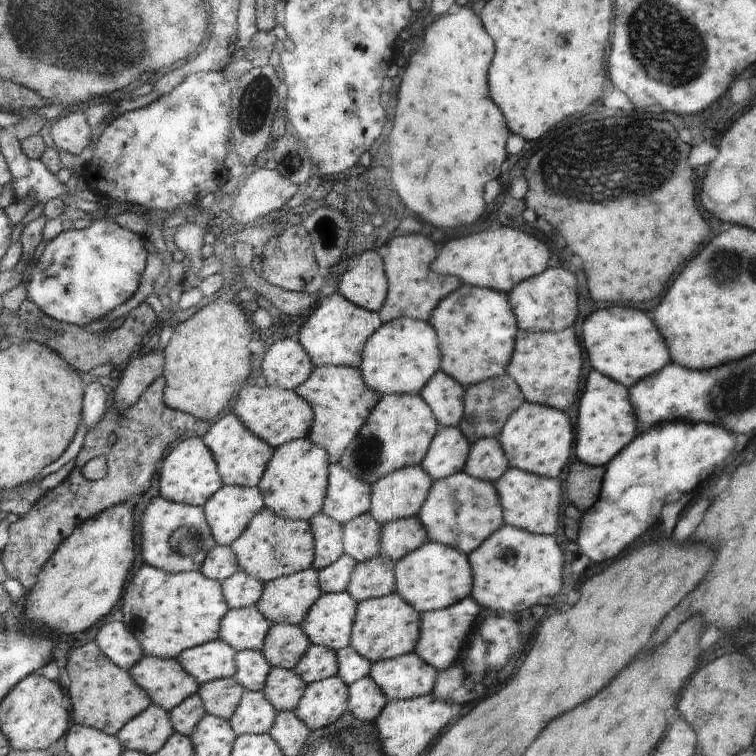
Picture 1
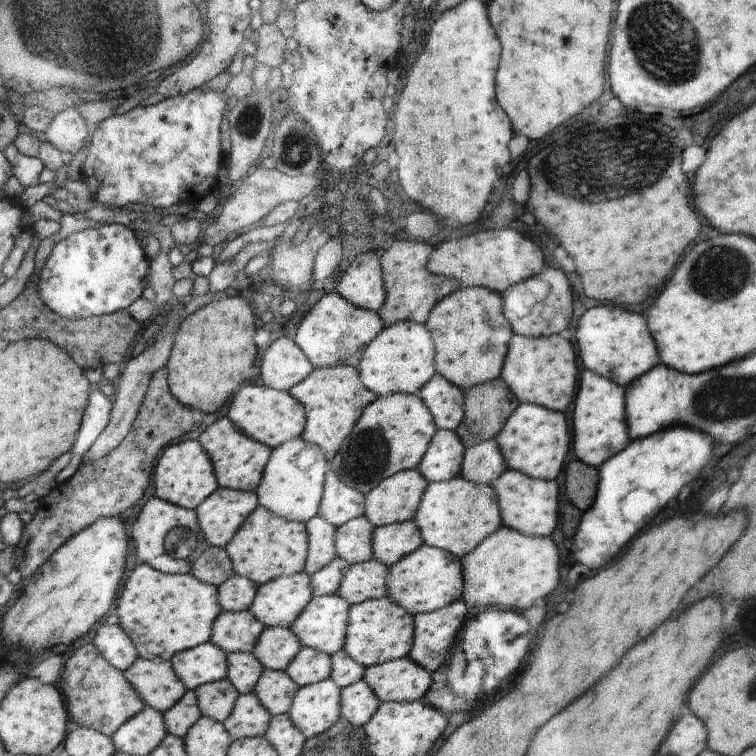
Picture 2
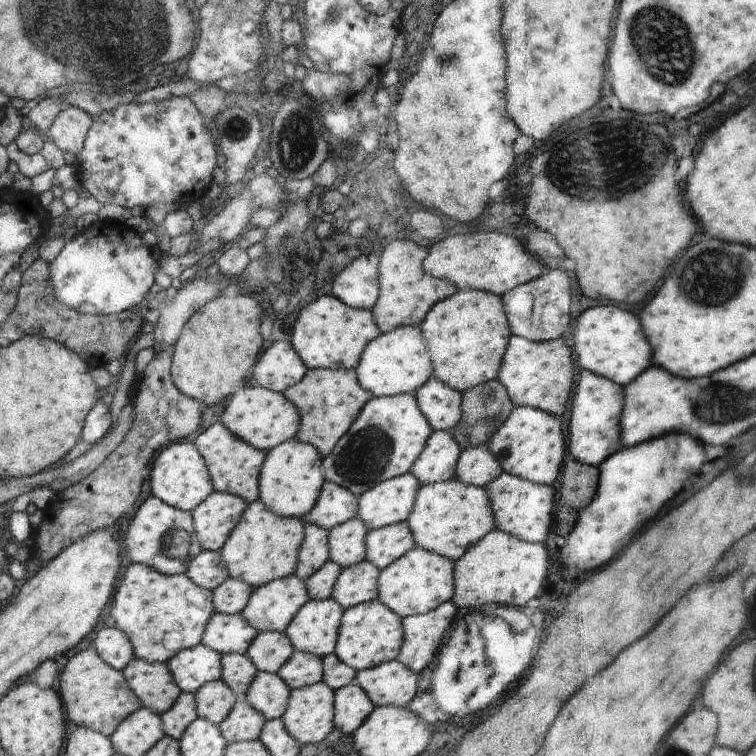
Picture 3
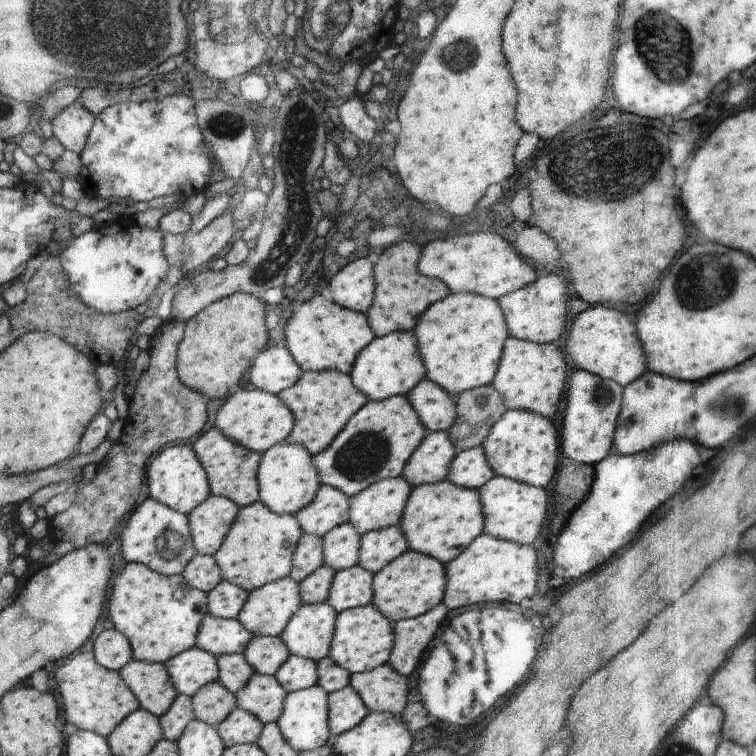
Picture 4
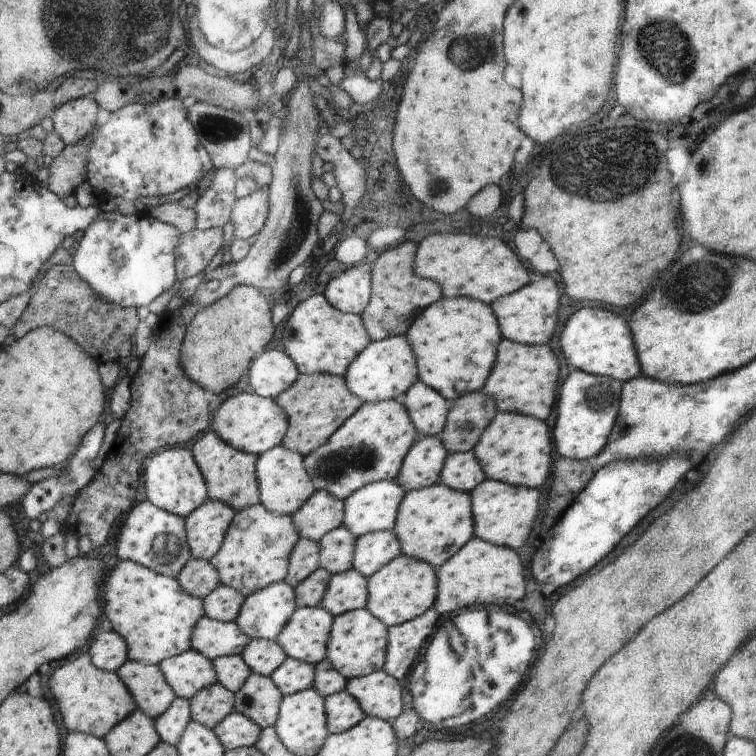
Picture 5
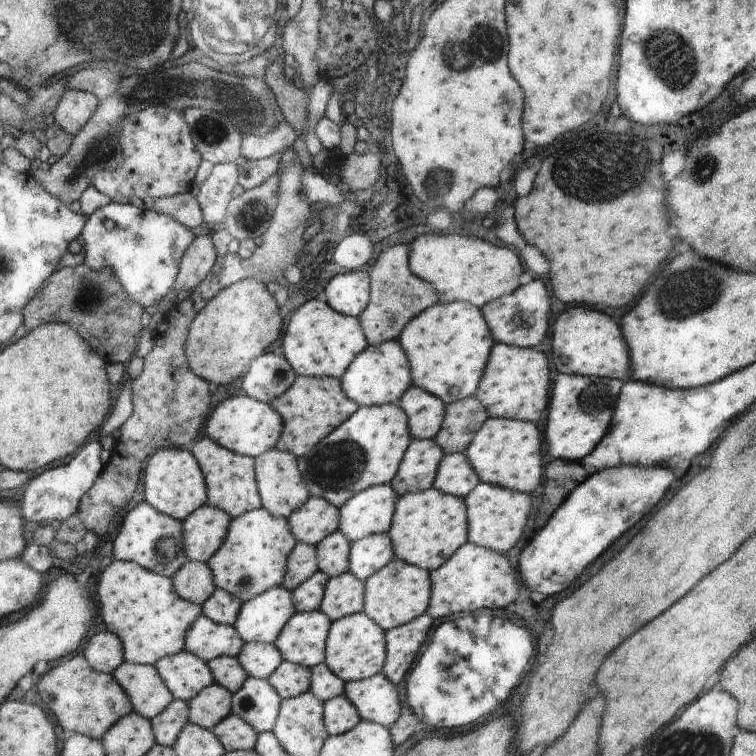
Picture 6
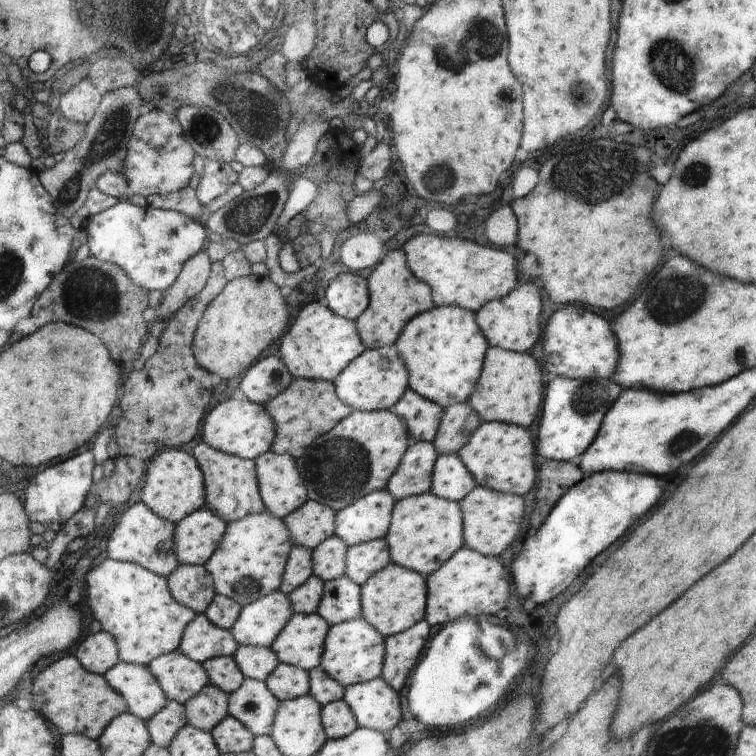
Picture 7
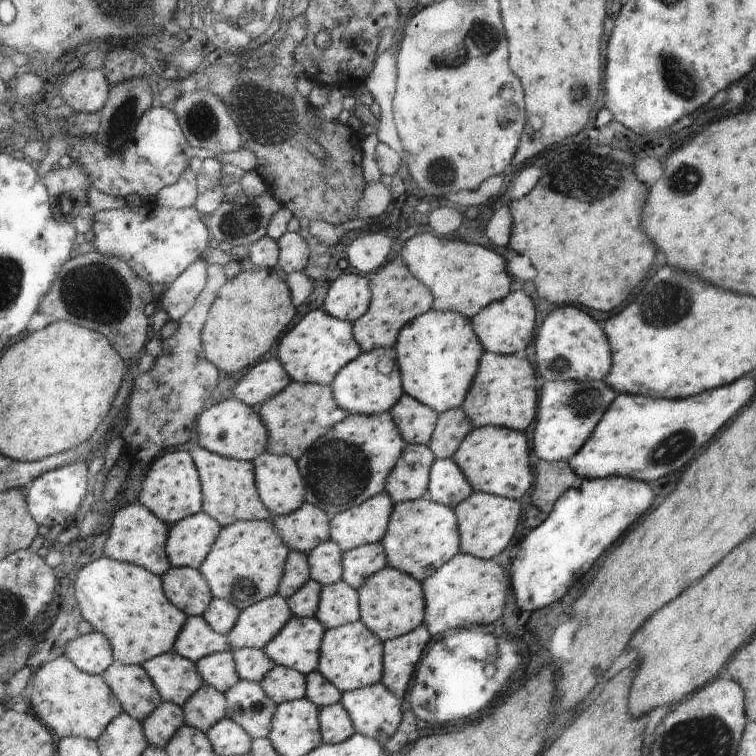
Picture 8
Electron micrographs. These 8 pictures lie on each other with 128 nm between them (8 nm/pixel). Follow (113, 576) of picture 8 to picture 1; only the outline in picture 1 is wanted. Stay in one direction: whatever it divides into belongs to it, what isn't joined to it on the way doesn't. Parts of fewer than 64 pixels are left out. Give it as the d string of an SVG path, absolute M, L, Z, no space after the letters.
M146 563L125 596L120 608L128 630L140 639L146 655L167 659L220 639L222 622L231 610L223 583L208 578L203 570L169 573Z

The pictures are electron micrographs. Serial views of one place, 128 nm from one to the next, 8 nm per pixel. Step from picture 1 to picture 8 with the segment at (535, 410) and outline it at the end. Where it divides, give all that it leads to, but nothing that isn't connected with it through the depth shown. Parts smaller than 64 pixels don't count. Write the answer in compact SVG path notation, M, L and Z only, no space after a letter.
M483 426L475 429L476 434L472 434L472 438L464 442L464 446L459 446L452 460L459 465L474 491L520 500L520 496L530 492L530 486L534 482L526 436L524 433L499 426Z

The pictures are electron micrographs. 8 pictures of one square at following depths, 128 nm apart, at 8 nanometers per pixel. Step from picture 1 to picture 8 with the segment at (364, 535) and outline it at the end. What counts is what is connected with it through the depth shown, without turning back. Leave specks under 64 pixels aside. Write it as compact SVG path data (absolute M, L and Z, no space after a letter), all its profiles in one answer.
M328 540L307 555L310 579L322 586L342 580L342 547Z

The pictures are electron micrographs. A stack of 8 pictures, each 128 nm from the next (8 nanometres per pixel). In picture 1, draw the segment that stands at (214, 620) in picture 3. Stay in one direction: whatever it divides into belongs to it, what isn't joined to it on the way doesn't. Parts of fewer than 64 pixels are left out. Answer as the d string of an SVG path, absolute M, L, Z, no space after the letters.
M256 607L231 609L222 622L221 639L235 651L260 651L272 624Z

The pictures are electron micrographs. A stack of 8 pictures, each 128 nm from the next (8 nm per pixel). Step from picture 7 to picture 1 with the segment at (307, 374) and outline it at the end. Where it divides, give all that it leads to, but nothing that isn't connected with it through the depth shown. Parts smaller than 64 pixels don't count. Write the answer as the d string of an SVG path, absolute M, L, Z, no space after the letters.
M332 293L320 301L318 308L299 330L299 343L311 356L314 367L347 366L360 368L366 341L383 325L379 313L356 306L340 293Z

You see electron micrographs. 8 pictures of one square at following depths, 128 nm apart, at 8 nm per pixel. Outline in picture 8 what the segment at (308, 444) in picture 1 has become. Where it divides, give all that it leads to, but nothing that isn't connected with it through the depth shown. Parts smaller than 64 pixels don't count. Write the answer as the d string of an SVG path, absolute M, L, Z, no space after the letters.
M262 453L254 460L255 477L260 478L260 498L271 516L294 513L306 501L306 483L298 462L286 455Z

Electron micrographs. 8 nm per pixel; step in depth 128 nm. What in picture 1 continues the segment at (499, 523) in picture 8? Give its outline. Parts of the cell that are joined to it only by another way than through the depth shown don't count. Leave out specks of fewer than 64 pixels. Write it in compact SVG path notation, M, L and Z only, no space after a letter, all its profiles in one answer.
M510 467L498 481L495 482L499 497L502 499L506 524L541 535L553 535L558 530L558 510L562 496L562 481L524 472L519 468Z

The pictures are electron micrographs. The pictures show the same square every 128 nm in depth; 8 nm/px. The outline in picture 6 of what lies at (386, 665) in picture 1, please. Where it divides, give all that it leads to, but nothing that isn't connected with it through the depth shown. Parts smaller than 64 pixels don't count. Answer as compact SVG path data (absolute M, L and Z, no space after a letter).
M375 674L374 677L365 678L358 682L345 682L346 698L359 711L360 718L364 721L375 722L382 726L392 726L400 716L400 694L394 683L385 674Z

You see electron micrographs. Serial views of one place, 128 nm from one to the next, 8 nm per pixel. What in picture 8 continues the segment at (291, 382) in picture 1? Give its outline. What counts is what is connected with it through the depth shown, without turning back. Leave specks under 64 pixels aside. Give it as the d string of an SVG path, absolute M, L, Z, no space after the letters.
M264 360L254 366L233 390L233 398L255 409L282 393L291 384L291 378L278 360Z

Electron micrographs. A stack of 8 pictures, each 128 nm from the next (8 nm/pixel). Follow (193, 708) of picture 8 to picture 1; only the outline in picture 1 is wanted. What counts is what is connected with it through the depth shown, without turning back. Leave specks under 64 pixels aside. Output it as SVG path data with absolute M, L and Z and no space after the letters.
M230 677L204 683L199 693L210 714L232 720L244 692L235 677Z

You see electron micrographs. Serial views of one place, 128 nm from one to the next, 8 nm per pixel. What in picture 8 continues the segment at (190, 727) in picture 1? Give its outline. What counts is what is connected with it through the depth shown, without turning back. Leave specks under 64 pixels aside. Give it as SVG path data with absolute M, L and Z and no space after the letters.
M166 701L144 724L151 744L166 749L173 736L187 724L185 707Z

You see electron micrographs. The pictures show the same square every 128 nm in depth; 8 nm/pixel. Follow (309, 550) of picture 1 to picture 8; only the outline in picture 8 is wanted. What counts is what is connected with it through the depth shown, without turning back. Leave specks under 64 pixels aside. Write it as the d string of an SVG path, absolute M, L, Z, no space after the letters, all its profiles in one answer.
M271 518L239 520L224 527L201 571L215 596L232 602L241 611L279 592L289 551L275 526L272 526Z

